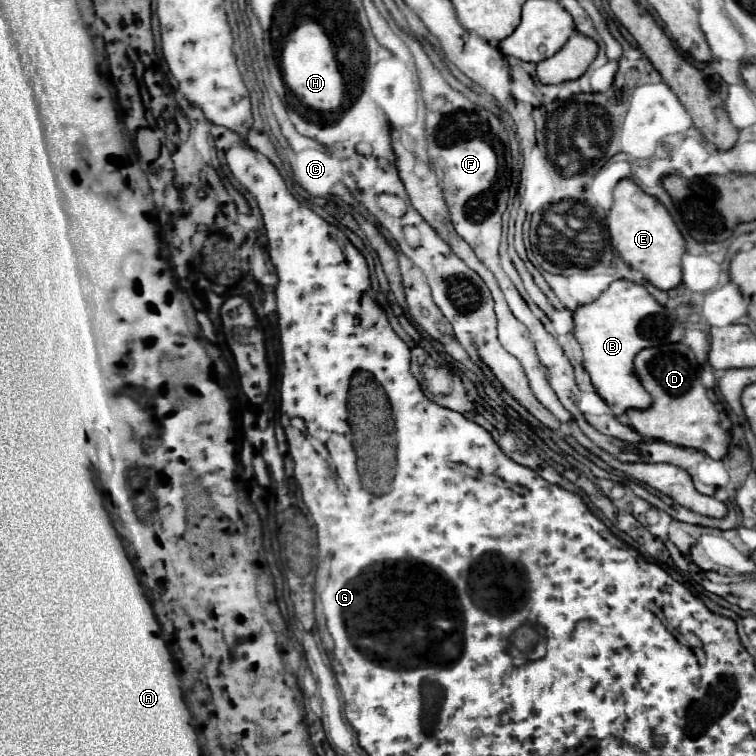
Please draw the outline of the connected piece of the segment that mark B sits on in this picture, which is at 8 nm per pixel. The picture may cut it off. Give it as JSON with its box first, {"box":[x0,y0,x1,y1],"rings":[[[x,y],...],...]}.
{"box":[573,279,683,415],"rings":[[[625,279],[613,281],[599,299],[577,307],[573,311],[573,321],[575,337],[583,349],[583,367],[589,371],[597,393],[613,409],[613,415],[621,415],[627,409],[649,407],[651,395],[633,375],[633,359],[645,347],[681,341],[683,327],[673,317],[669,321],[665,307],[661,307],[643,285]]]}

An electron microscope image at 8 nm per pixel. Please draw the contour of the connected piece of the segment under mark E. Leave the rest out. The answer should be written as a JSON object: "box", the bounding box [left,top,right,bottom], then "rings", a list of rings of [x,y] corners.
{"box":[607,179,685,289],"rings":[[[621,179],[613,195],[615,203],[607,215],[607,227],[619,255],[633,269],[639,269],[657,289],[675,289],[681,283],[681,255],[685,253],[685,239],[669,211],[655,197],[643,193],[631,179]]]}

